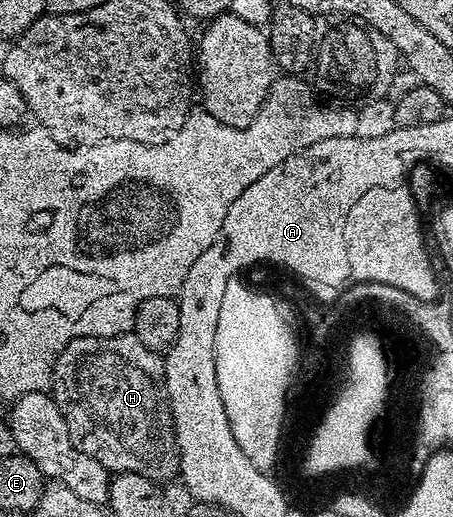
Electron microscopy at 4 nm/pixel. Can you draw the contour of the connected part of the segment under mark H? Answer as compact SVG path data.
M132 331L128 333L120 333L118 337L76 337L71 343L67 343L67 347L62 351L55 364L53 364L53 380L51 382L51 396L55 404L59 407L59 411L63 415L63 419L67 423L67 431L69 432L69 440L73 442L75 448L83 455L93 457L103 468L118 473L138 473L154 483L162 483L161 481L169 481L178 476L179 459L171 448L171 437L161 426L161 409L157 406L157 389L159 393L159 382L163 377L163 365L159 360L158 354L149 353L147 347L143 347L143 343L139 343L139 339Z

